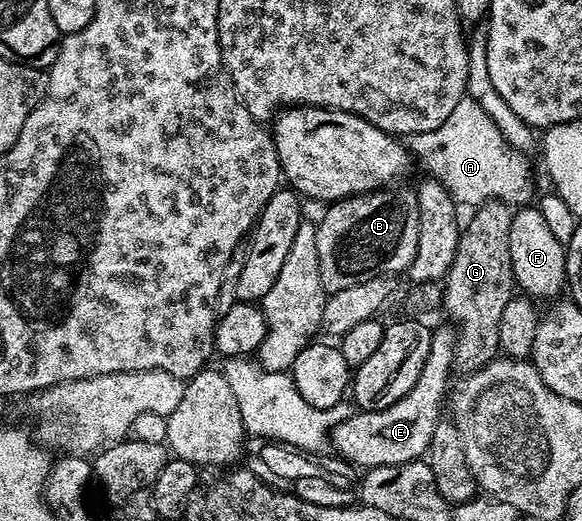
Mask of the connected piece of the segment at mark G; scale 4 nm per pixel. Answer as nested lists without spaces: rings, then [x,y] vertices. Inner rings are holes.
[[[490,199],[470,212],[471,220],[459,232],[457,253],[441,287],[441,307],[447,310],[455,332],[455,367],[463,373],[484,367],[500,354],[502,309],[517,287],[509,257],[512,214],[513,207],[499,199]]]

